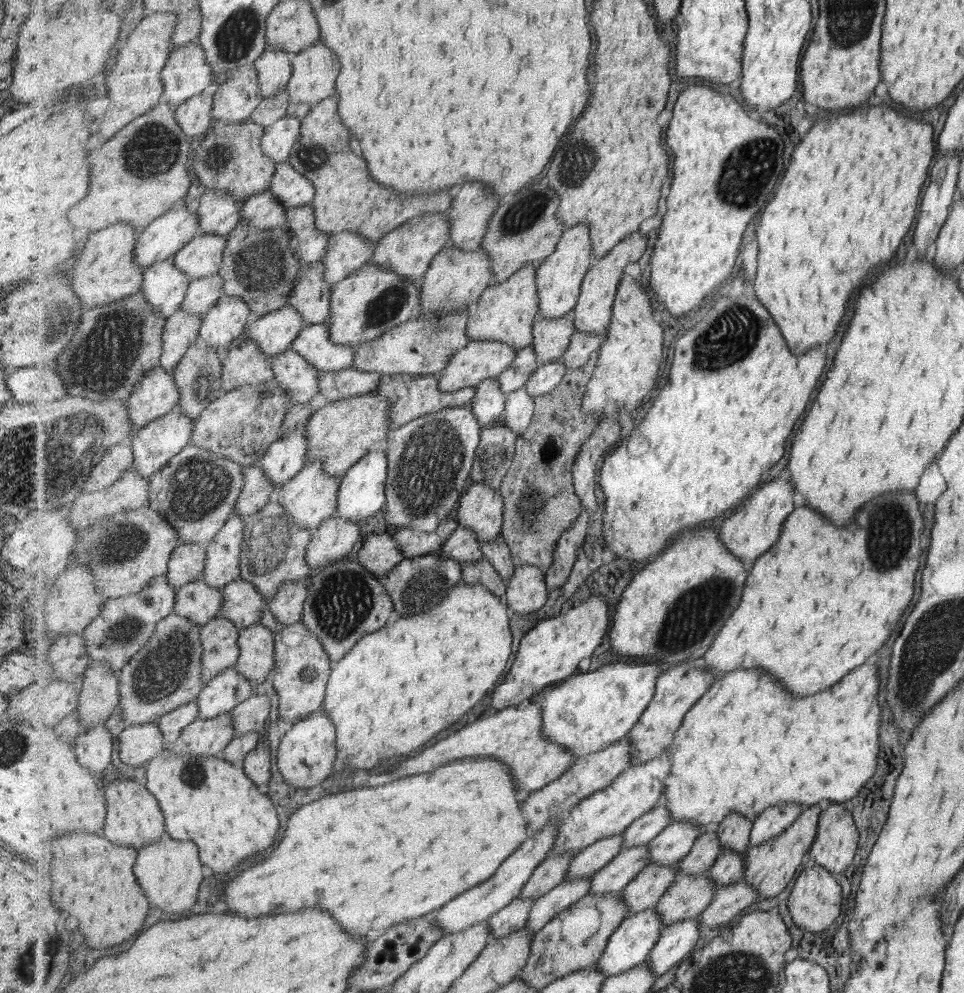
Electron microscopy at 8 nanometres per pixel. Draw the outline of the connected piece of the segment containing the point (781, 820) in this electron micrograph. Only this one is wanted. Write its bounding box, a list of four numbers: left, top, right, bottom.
[750,802,806,845]

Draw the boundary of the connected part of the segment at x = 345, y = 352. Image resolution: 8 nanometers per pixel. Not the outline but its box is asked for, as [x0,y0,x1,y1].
[291,320,357,374]

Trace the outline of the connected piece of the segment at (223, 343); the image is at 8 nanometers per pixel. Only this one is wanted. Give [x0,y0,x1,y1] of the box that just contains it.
[200,294,251,350]

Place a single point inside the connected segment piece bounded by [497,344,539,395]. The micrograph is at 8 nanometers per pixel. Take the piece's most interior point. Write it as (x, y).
(517, 376)

